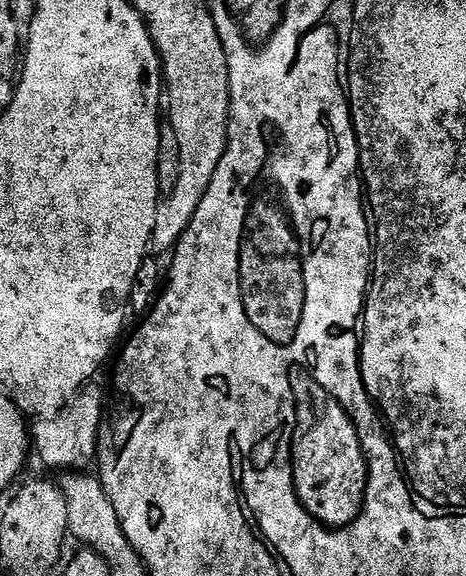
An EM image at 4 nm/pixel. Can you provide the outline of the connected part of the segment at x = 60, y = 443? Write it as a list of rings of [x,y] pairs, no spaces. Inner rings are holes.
[[[94,384],[86,385],[72,398],[64,409],[50,418],[38,418],[31,426],[31,446],[45,466],[54,466],[57,472],[70,468],[85,468],[97,457],[101,423],[101,390]]]

